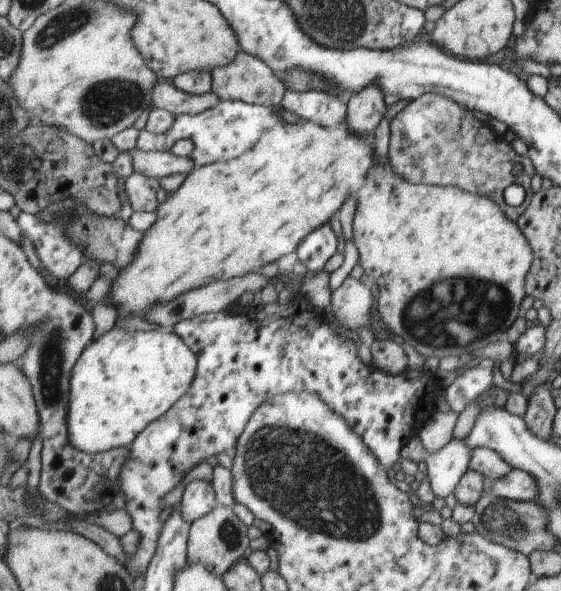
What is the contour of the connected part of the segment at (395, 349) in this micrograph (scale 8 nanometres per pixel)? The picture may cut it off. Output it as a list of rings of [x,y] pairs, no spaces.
[[[374,340],[369,347],[371,364],[385,374],[395,376],[407,369],[407,357],[404,350],[392,340]]]

